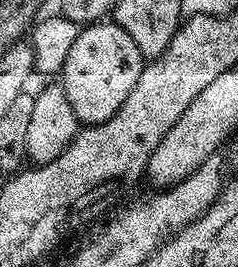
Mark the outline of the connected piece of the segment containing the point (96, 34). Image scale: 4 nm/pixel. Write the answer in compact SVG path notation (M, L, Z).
M98 21L78 30L75 45L71 45L71 53L67 53L59 79L78 120L85 125L102 123L116 113L123 101L127 101L131 89L135 89L135 81L139 81L142 66L143 56L135 41L131 41L117 23Z

